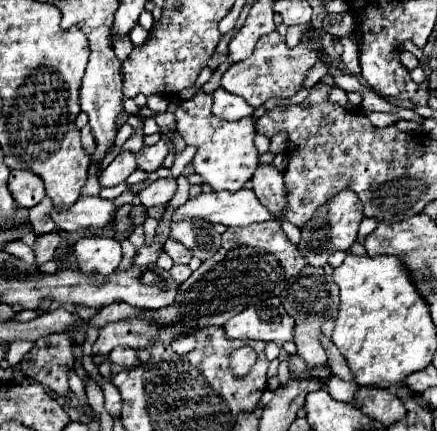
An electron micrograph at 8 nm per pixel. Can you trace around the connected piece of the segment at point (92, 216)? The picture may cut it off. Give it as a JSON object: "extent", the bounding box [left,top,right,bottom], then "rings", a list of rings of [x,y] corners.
{"extent":[52,197,114,235],"rings":[[[80,197],[74,207],[64,211],[52,211],[52,219],[58,229],[74,235],[94,235],[110,225],[114,217],[114,201],[102,197]]]}

